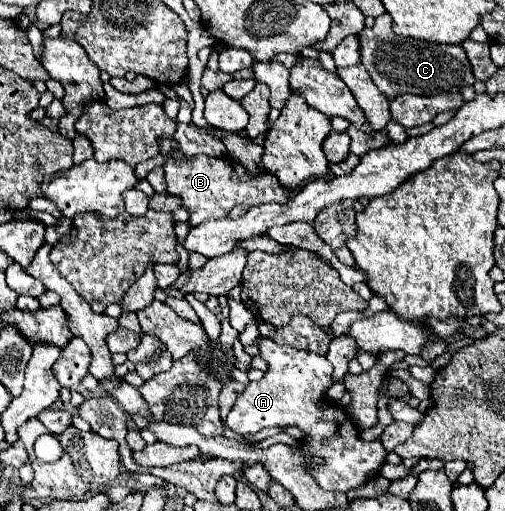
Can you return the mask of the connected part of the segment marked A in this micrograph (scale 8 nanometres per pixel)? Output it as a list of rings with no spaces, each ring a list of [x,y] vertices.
[[[266,337],[260,339],[260,357],[268,361],[270,369],[260,381],[250,381],[240,393],[226,419],[230,429],[240,431],[240,425],[296,425],[306,431],[306,441],[302,441],[300,449],[312,461],[310,471],[326,491],[346,493],[358,489],[370,479],[370,473],[378,473],[386,461],[382,443],[362,441],[350,417],[324,399],[332,379],[332,363],[326,357],[290,345],[276,345]]]

